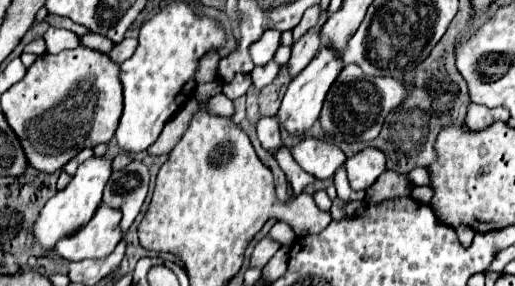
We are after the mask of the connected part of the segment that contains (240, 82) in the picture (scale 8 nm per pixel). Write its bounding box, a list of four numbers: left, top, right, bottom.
[222,74,252,100]

